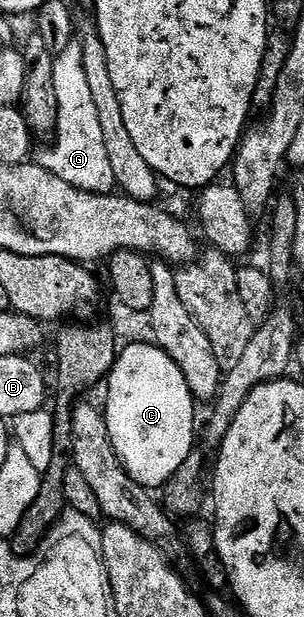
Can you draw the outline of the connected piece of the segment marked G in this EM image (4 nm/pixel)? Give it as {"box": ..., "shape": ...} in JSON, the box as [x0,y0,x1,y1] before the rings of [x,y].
{"box":[44,44,116,194],"shape":[[[72,44],[64,48],[54,59],[56,68],[56,104],[58,105],[58,127],[54,129],[54,147],[46,154],[44,165],[52,176],[72,184],[89,194],[109,194],[116,183],[112,163],[108,160],[108,147],[104,144],[104,128],[100,128],[100,112],[92,100],[88,75],[84,72],[82,47]]]}

